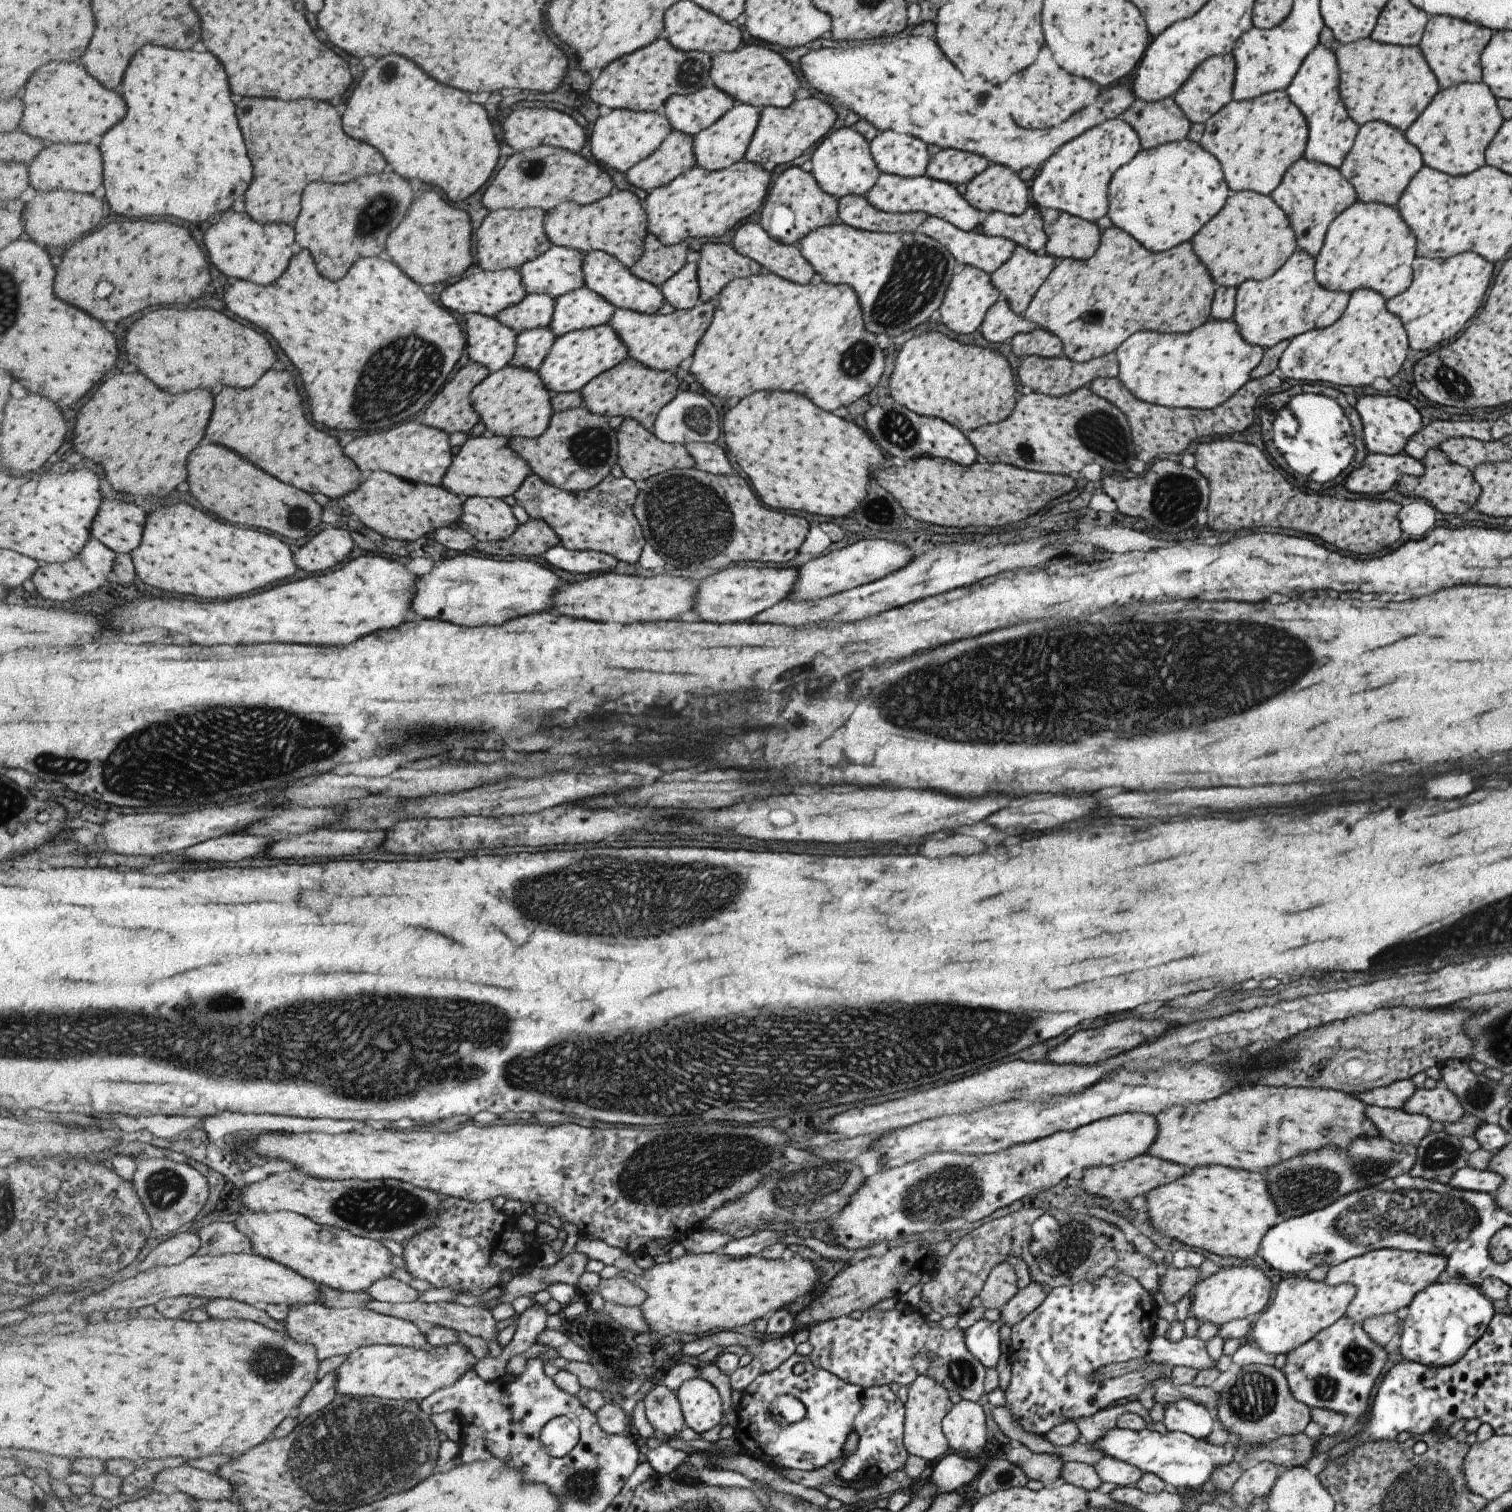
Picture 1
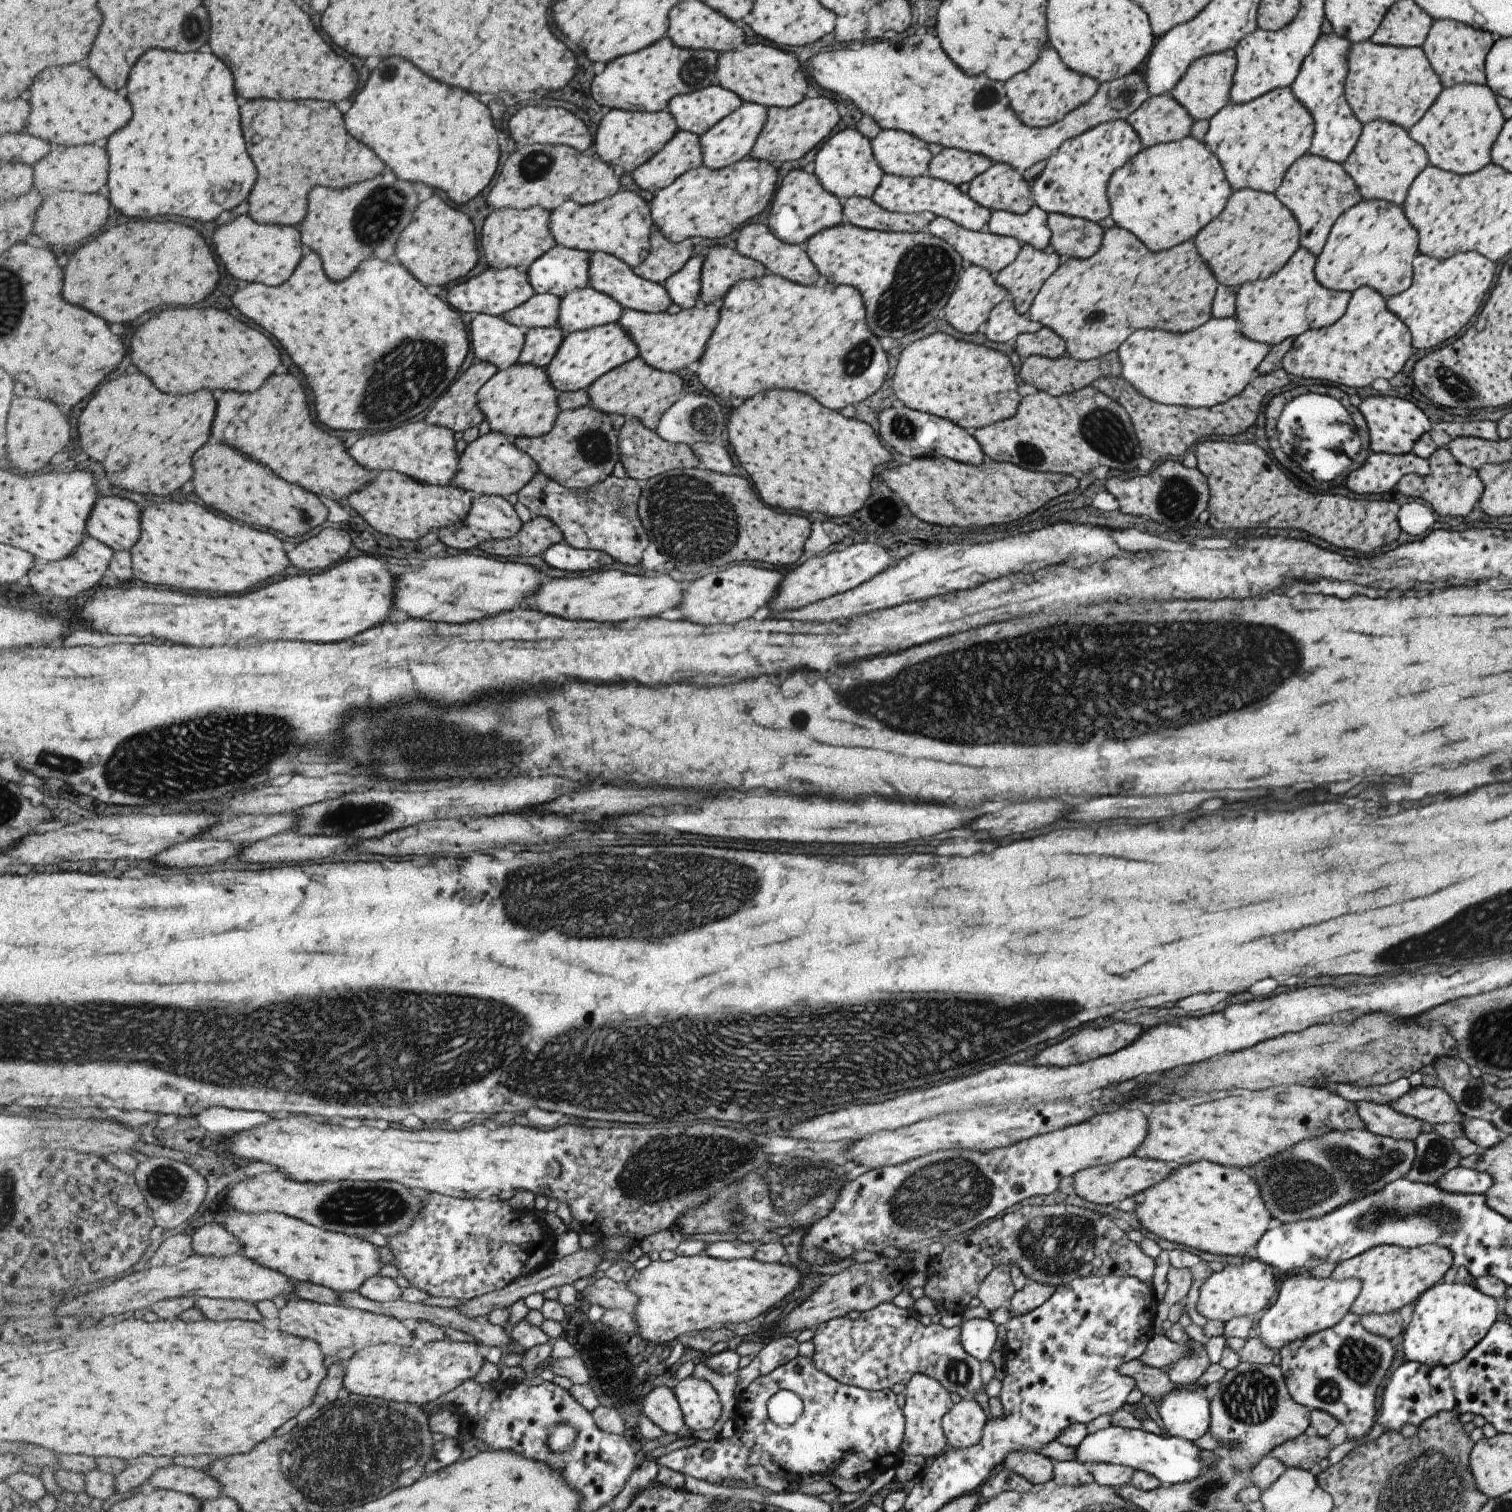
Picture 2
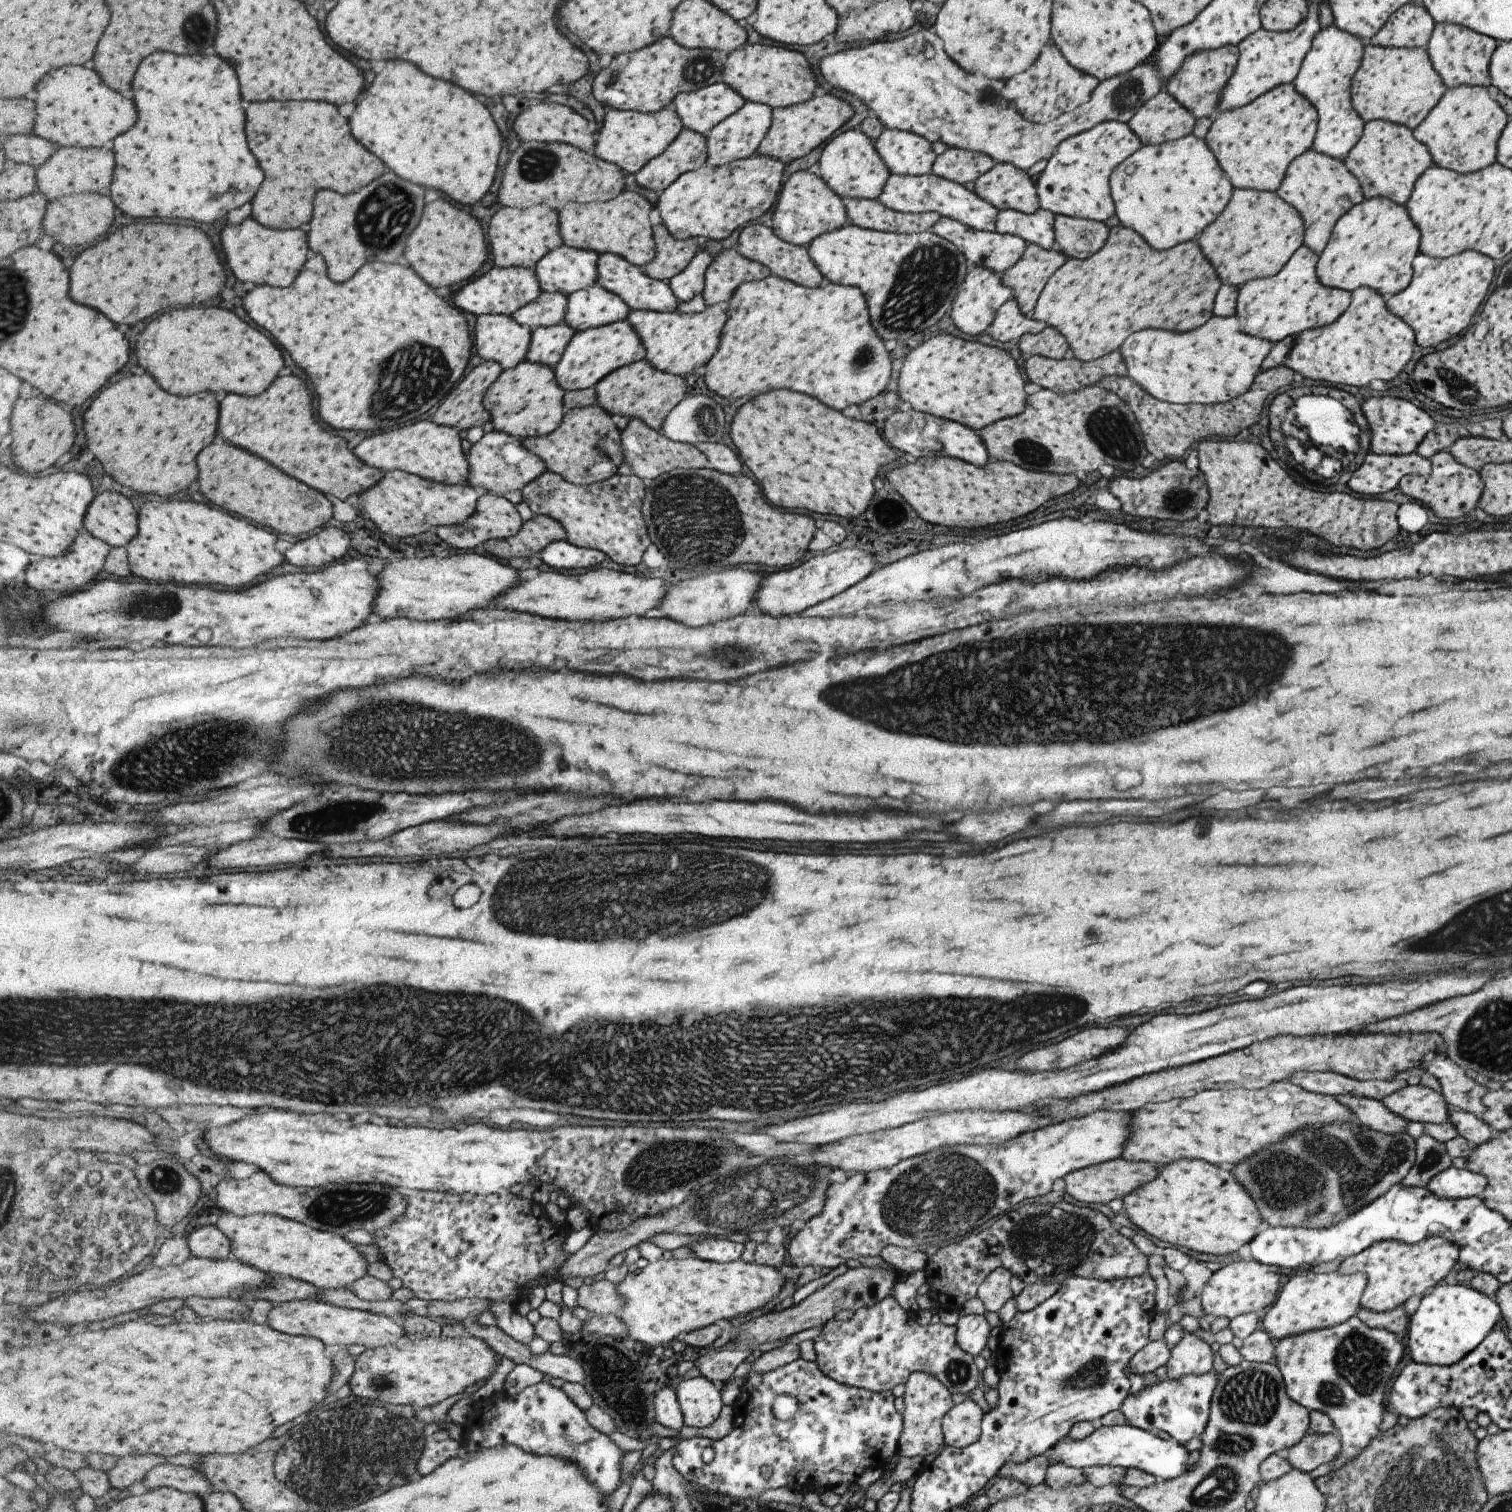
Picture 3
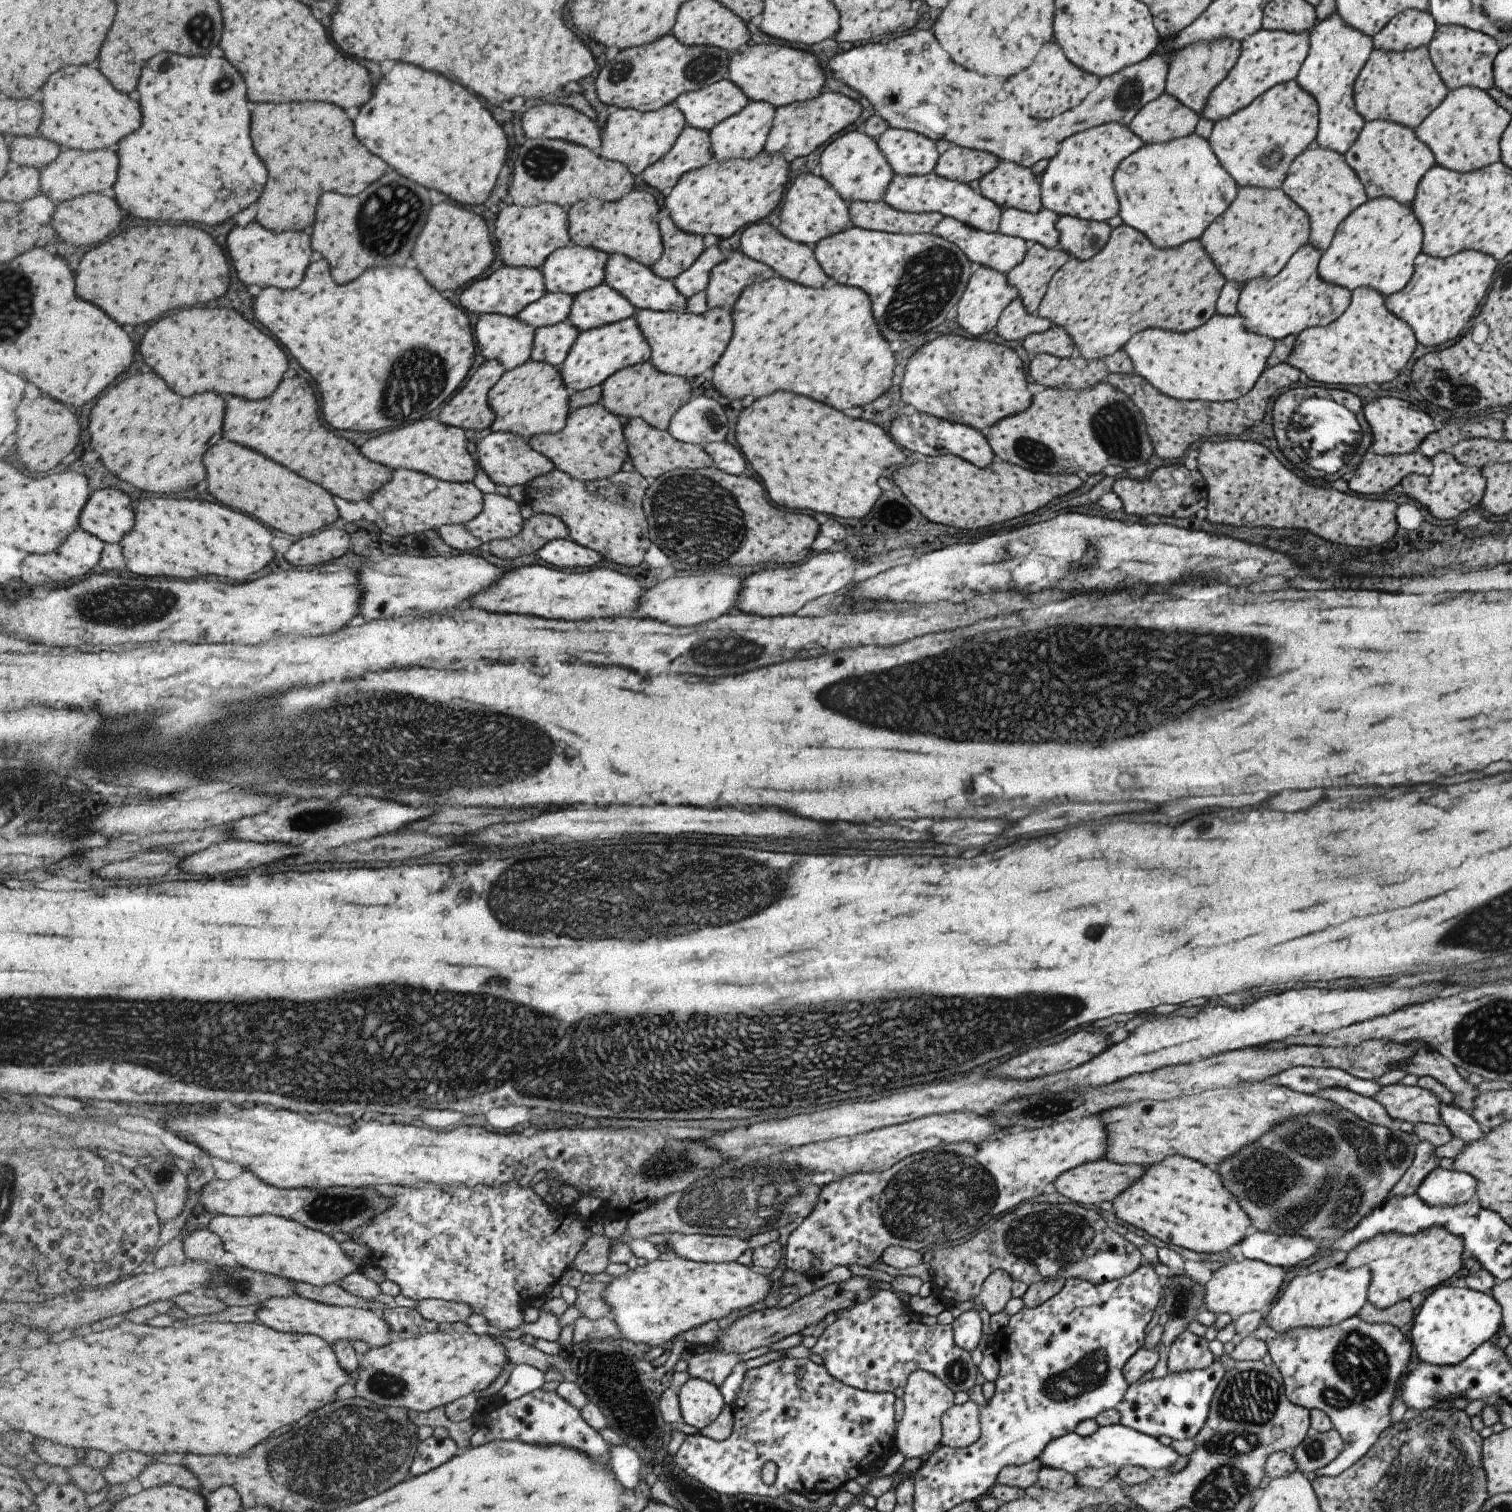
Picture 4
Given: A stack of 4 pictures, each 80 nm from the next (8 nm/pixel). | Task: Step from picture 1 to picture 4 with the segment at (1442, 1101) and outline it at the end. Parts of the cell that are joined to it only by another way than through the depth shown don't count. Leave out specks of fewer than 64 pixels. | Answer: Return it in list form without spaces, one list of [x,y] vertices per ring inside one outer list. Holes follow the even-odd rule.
[[[1398,1082],[1390,1085],[1383,1085],[1372,1096],[1372,1099],[1383,1107],[1383,1110],[1390,1119],[1396,1120],[1397,1122],[1405,1121],[1413,1124],[1429,1123],[1432,1125],[1442,1124],[1438,1111],[1441,1103],[1429,1091],[1417,1086],[1404,1086]]]

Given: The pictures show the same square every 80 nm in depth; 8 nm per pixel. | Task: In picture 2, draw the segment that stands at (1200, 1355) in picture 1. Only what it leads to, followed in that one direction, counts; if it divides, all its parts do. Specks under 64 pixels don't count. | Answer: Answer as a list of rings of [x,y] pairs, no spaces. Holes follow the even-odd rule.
[[[1153,1334],[1146,1342],[1145,1350],[1138,1356],[1137,1360],[1146,1367],[1163,1368],[1163,1366],[1169,1366],[1172,1362],[1178,1361],[1181,1357],[1186,1357],[1191,1343],[1189,1340],[1181,1344],[1174,1343],[1164,1334]]]

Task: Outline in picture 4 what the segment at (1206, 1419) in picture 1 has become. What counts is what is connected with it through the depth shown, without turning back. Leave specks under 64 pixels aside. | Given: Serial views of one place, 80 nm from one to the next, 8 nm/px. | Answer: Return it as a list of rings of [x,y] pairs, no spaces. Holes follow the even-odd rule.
[[[1214,1360],[1207,1368],[1170,1372],[1161,1378],[1130,1384],[1114,1408],[1119,1413],[1118,1424],[1156,1439],[1159,1436],[1172,1440],[1193,1438],[1208,1415],[1212,1392],[1225,1371]]]

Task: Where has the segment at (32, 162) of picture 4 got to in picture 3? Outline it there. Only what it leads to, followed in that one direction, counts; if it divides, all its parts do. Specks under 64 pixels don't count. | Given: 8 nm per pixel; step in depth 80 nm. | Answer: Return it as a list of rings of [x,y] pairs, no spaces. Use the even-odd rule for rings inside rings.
[[[35,134],[11,135],[7,137],[6,151],[14,163],[27,163],[38,169],[57,152],[57,146]]]

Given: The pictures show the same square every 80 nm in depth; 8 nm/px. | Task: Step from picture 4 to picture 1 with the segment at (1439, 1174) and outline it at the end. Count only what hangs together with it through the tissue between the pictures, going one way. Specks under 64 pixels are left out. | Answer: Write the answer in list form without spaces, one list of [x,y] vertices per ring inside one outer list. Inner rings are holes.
[[[1461,1167],[1457,1169],[1451,1177],[1448,1184],[1450,1187],[1461,1189],[1462,1191],[1471,1191],[1476,1193],[1493,1194],[1499,1186],[1500,1176],[1487,1169],[1478,1170],[1471,1167]]]

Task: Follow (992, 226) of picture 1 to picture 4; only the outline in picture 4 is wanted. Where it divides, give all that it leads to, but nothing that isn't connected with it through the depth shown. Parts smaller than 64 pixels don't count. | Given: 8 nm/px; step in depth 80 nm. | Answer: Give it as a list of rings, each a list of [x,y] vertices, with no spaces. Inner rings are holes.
[[[1016,208],[1002,209],[997,232],[1012,237],[1022,238],[1026,243],[1039,243],[1052,249],[1058,242],[1058,232],[1055,228],[1059,215],[1056,212],[1043,209],[1028,213]]]

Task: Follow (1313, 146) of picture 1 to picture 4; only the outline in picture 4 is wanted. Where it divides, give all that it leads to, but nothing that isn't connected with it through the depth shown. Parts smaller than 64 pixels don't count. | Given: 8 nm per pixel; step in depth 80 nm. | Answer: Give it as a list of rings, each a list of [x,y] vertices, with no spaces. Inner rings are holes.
[[[1335,11],[1317,20],[1309,31],[1307,56],[1294,79],[1317,103],[1318,131],[1315,144],[1321,148],[1343,155],[1363,128],[1363,117],[1354,107],[1352,86],[1373,49],[1372,37],[1349,27]]]

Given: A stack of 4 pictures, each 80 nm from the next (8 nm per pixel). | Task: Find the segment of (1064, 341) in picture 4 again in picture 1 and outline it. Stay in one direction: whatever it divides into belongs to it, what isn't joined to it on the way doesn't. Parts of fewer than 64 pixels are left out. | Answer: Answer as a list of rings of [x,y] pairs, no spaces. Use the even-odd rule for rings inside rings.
[[[1035,328],[1025,334],[1016,334],[1010,338],[1009,343],[1012,353],[1017,358],[1025,358],[1031,355],[1047,358],[1063,356],[1059,338],[1041,328]]]

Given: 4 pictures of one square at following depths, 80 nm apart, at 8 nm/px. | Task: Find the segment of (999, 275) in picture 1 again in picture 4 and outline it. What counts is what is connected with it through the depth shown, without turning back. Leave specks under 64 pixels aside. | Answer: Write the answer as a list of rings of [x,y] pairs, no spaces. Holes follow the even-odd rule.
[[[1032,243],[1023,260],[1006,272],[1007,284],[1018,292],[1028,313],[1035,314],[1049,280],[1067,262],[1068,255],[1063,249],[1048,249],[1042,244]]]

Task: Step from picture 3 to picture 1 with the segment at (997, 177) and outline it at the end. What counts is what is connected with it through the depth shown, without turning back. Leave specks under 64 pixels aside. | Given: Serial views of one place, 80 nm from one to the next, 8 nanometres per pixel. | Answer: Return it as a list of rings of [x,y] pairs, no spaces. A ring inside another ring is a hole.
[[[990,163],[966,184],[963,196],[982,215],[993,211],[1018,215],[1029,206],[1028,187],[1014,170]]]

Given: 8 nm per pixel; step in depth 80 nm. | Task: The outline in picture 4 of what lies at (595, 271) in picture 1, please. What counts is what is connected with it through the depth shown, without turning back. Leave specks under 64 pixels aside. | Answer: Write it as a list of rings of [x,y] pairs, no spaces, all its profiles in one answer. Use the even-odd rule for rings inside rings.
[[[623,253],[611,254],[607,263],[605,283],[611,285],[617,292],[623,293],[623,296],[626,296],[637,310],[687,312],[687,297],[679,292],[673,279],[659,276],[652,267],[641,264]]]

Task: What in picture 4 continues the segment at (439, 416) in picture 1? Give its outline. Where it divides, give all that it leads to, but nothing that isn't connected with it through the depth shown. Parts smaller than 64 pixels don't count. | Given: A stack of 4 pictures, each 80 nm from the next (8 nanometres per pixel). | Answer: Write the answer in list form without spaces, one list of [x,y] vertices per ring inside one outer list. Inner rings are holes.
[[[486,360],[443,408],[441,422],[465,430],[493,428],[496,414],[490,405],[490,390],[506,372],[500,360]]]

